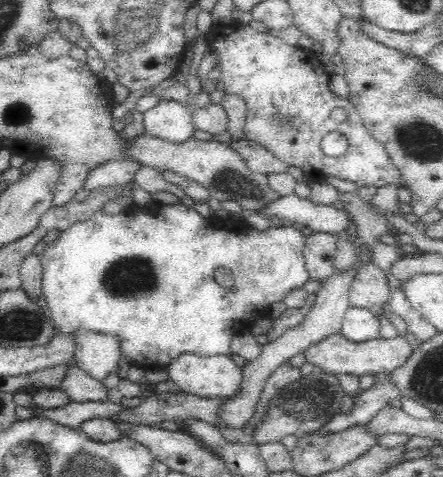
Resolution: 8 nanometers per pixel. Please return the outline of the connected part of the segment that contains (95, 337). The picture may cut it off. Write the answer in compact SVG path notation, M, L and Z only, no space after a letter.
M78 328L74 343L77 366L92 378L102 381L117 368L121 357L121 344L117 336Z

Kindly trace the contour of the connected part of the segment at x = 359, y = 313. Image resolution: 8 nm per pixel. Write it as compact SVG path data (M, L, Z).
M350 307L344 315L339 333L352 342L366 342L379 337L380 321L367 308Z

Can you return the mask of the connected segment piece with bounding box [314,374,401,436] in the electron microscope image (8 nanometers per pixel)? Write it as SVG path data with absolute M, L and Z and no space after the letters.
M386 374L383 381L376 380L370 388L360 390L354 396L354 408L350 413L338 412L314 435L328 436L332 432L342 432L356 424L366 425L380 413L384 406L391 404L390 400L400 398L400 394L400 389L393 383L390 374Z

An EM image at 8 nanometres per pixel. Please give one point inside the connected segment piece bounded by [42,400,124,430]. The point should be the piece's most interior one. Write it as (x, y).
(72, 415)

